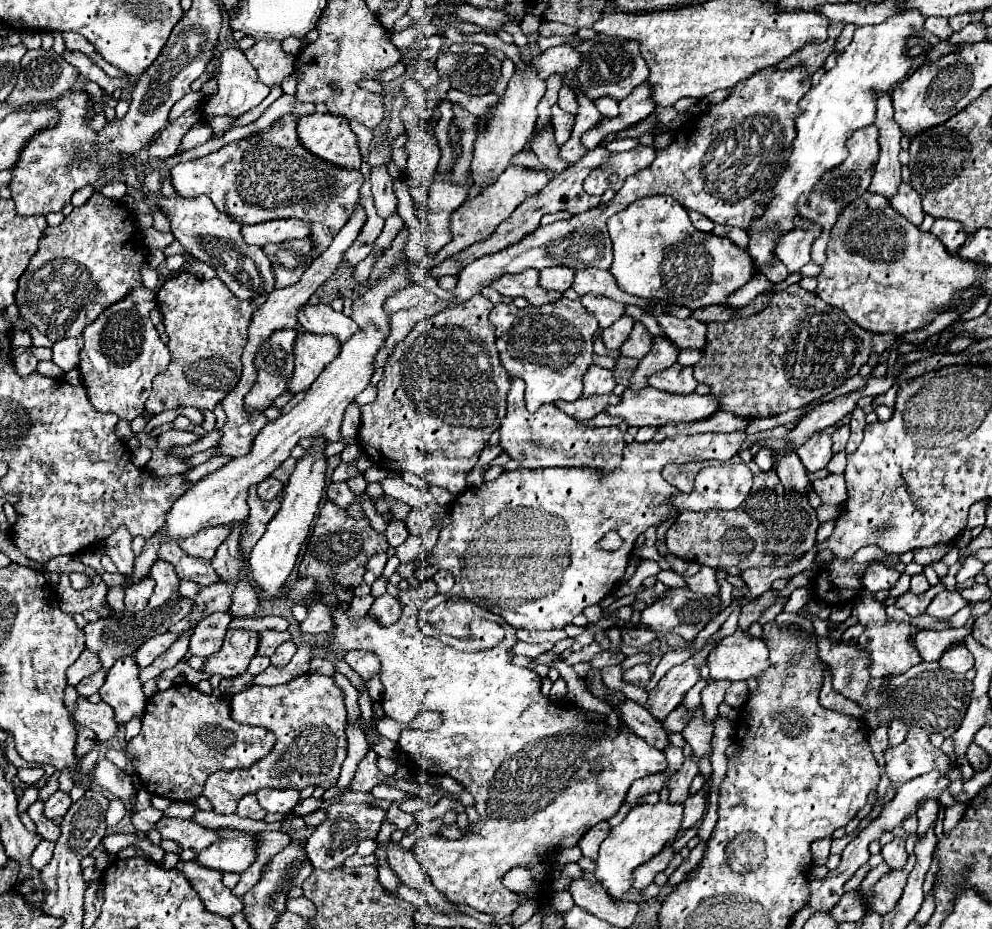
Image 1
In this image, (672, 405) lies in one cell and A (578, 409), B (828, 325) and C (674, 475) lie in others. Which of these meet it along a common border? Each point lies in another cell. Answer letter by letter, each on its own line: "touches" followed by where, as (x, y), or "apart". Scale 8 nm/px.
A: touches (613, 404)
B: touches (716, 400)
C: apart

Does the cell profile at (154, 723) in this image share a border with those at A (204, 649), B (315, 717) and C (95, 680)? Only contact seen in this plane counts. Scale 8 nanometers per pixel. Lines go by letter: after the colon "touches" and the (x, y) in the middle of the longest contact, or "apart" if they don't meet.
A: apart
B: touches (244, 724)
C: apart

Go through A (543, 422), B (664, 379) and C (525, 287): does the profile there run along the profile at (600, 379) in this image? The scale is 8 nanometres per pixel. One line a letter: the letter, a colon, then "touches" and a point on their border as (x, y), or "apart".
A: apart
B: apart
C: apart

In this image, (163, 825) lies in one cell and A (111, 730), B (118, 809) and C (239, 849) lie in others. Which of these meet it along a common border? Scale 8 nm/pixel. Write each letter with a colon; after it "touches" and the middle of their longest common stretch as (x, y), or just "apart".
A: apart
B: apart
C: touches (208, 846)

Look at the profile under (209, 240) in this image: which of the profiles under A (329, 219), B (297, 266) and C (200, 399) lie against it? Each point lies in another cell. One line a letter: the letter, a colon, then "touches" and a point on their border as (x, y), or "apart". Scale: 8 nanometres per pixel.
A: touches (214, 205)
B: touches (270, 266)
C: touches (231, 290)

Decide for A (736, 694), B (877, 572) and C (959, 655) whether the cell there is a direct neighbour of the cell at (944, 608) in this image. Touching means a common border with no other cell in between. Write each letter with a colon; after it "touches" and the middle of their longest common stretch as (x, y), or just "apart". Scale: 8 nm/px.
A: apart
B: apart
C: apart

